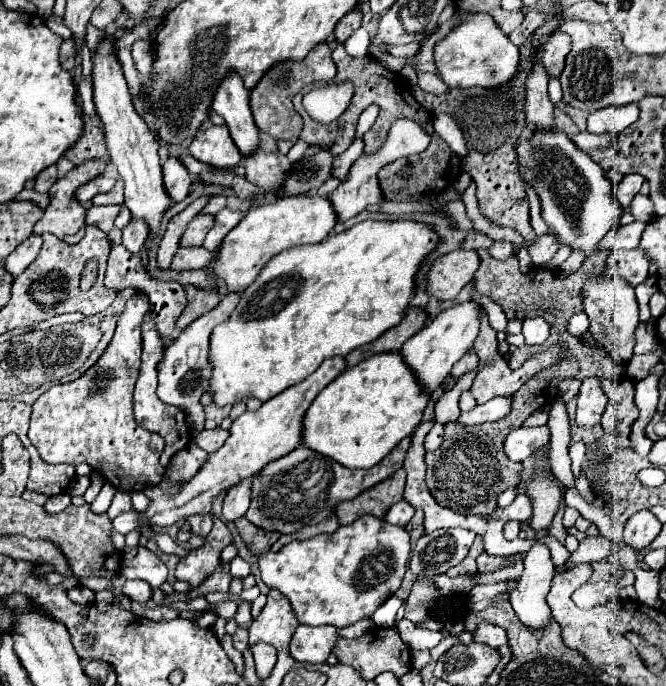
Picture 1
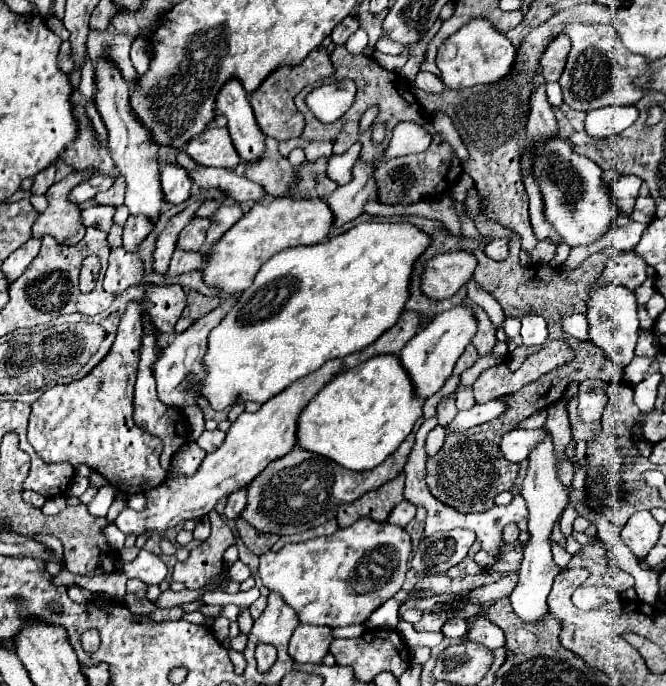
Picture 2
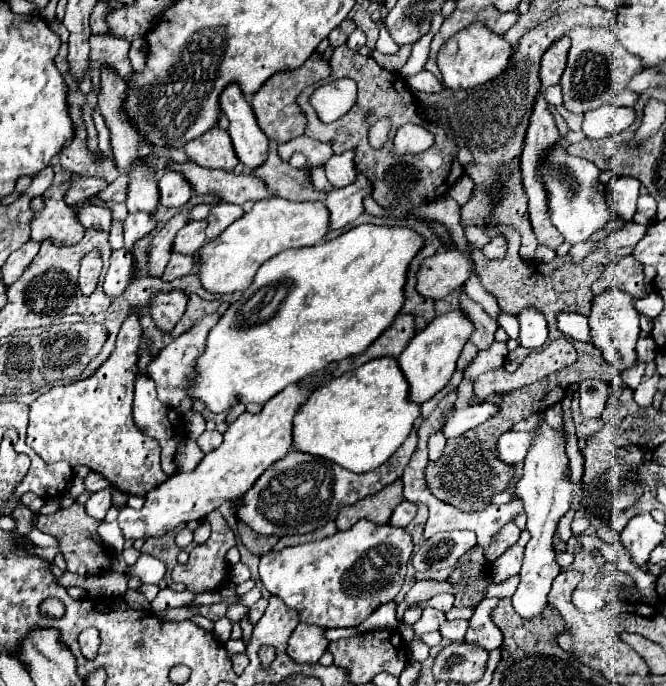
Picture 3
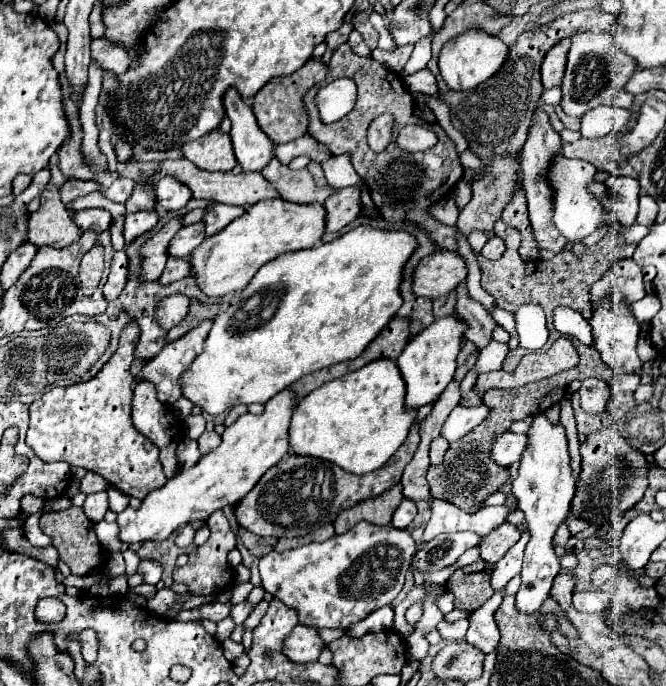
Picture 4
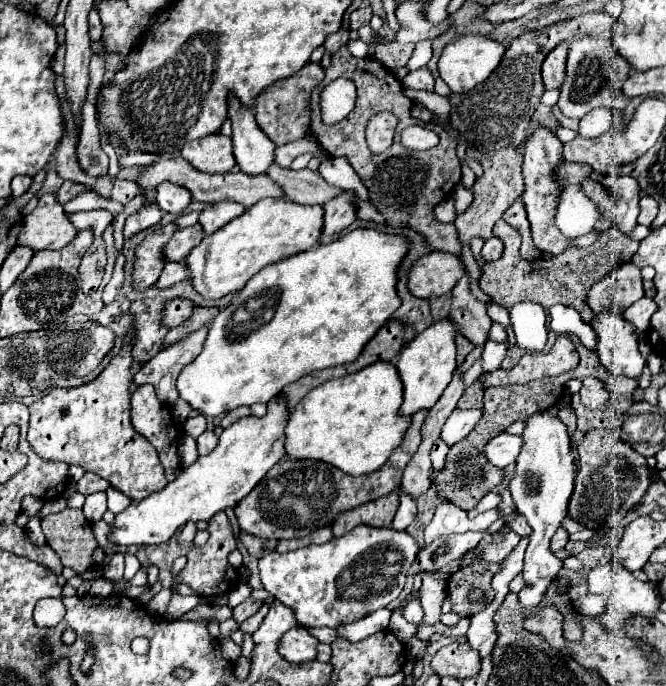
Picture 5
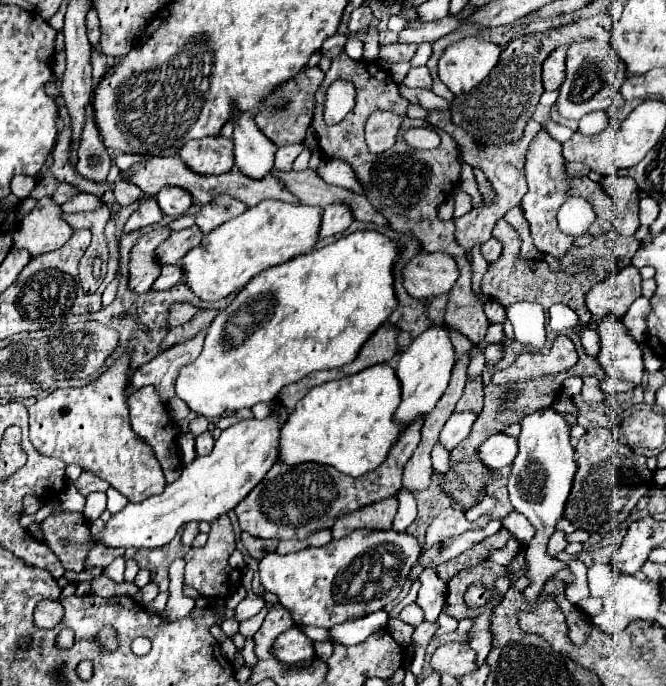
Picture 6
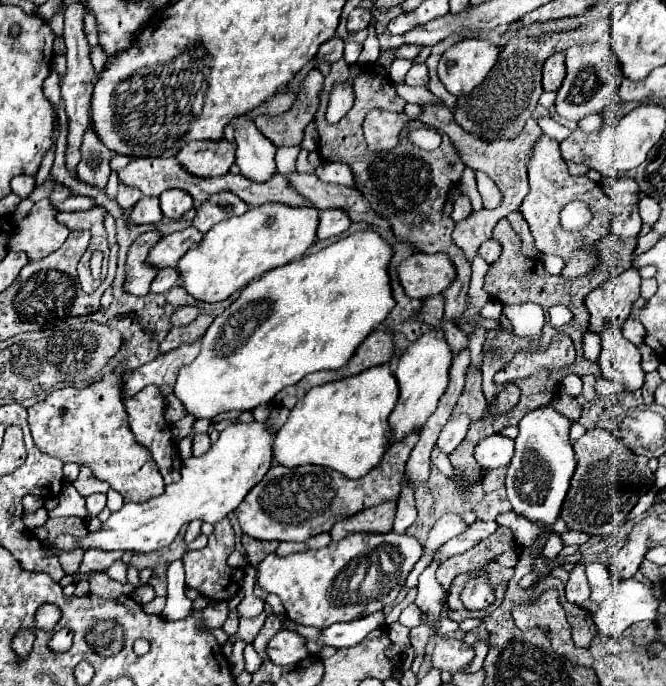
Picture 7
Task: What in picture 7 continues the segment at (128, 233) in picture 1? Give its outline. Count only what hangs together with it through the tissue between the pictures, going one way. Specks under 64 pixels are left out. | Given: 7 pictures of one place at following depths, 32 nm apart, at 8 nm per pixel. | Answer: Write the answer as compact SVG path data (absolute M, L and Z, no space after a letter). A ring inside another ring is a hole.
M142 196L142 198L136 202L136 206L134 206L134 210L132 210L130 218L128 218L128 224L130 224L130 226L156 224L156 222L160 222L162 218L164 218L164 214L162 214L162 210L160 210L160 206L158 206L158 198L156 198L156 196Z

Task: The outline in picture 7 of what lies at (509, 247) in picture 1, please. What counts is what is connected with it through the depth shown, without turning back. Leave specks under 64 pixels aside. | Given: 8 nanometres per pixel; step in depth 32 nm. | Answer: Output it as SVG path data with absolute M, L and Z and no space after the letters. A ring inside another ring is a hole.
M494 238L486 240L486 242L478 248L478 254L480 254L488 264L496 262L496 260L498 260L498 256L500 256L500 252L502 252L502 246L500 246Z

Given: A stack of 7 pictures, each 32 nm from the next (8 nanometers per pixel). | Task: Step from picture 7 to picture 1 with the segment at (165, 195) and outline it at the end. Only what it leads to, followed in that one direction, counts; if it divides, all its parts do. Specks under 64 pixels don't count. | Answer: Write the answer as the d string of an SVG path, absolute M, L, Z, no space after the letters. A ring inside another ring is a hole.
M168 156L164 160L162 170L164 170L164 186L166 186L166 192L170 194L170 198L174 202L184 200L188 196L190 184L192 184L192 176L186 170L186 166L180 162L178 156Z

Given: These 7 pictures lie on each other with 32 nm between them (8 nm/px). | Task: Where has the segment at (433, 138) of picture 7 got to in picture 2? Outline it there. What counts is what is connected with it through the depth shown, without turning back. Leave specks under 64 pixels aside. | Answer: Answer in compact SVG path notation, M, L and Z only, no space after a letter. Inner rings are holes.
M398 122L380 160L423 152L430 143L431 135L421 125L414 122Z

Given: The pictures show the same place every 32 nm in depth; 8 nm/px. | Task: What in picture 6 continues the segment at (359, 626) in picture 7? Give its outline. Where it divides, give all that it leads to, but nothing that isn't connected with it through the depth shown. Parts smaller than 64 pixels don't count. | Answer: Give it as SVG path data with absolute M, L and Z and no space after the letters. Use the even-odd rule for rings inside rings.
M378 610L378 612L372 612L364 618L360 618L360 620L354 620L348 624L338 624L338 626L330 628L330 636L334 642L352 646L352 644L364 642L370 634L384 630L386 626L388 626L388 612Z

